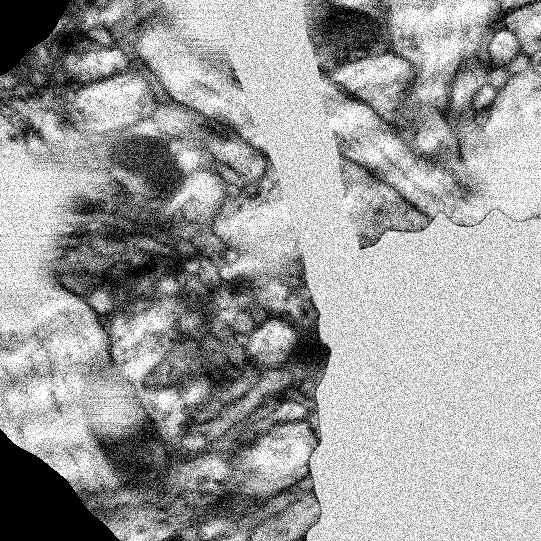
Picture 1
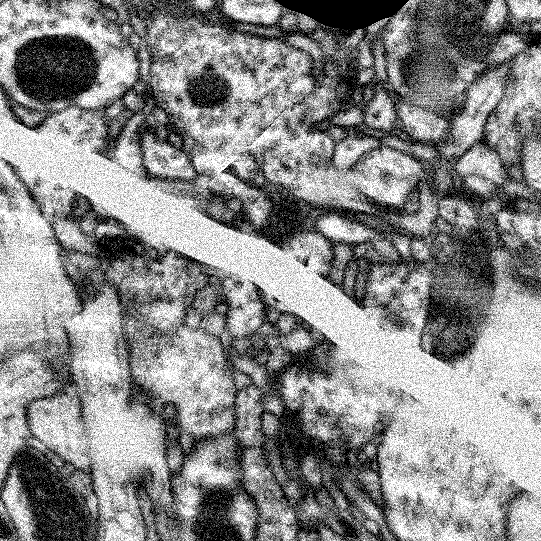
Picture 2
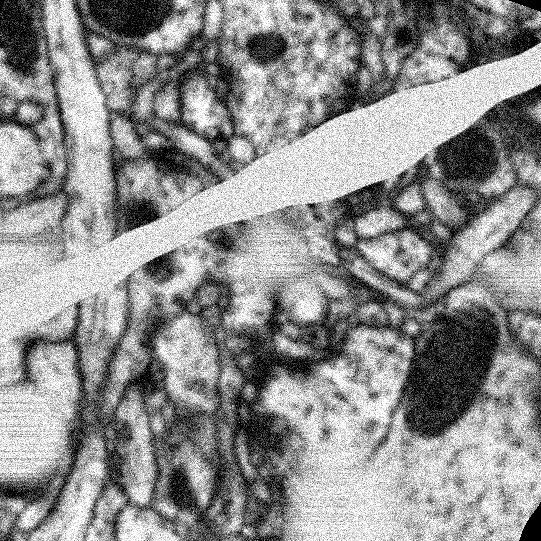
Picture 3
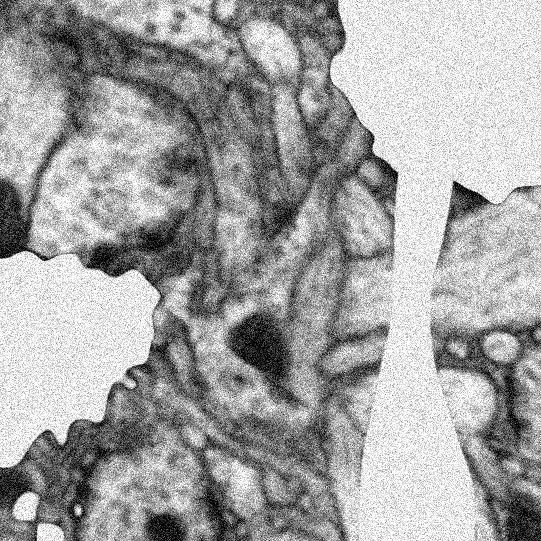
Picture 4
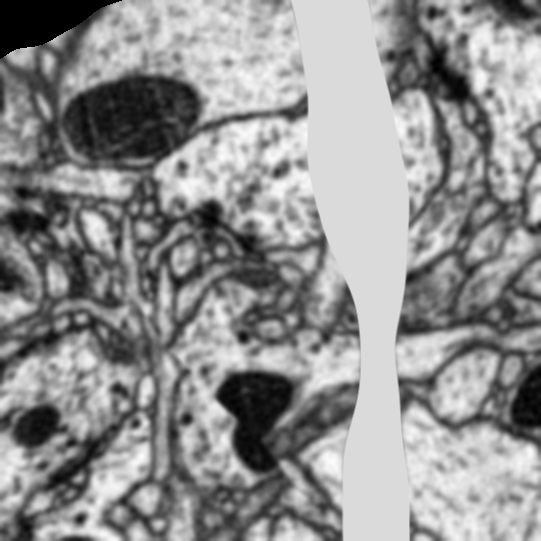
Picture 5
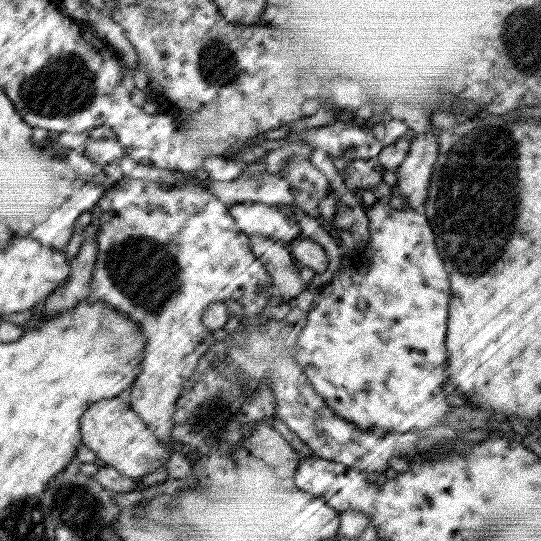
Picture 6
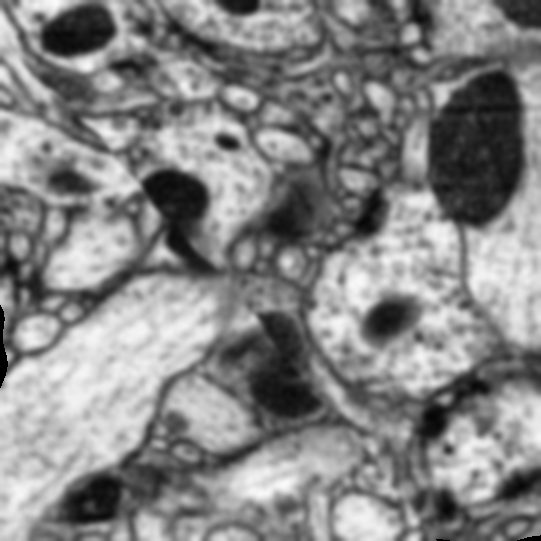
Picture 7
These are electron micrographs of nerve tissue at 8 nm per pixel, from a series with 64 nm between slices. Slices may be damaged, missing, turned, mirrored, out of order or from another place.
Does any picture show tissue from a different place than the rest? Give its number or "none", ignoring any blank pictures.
none

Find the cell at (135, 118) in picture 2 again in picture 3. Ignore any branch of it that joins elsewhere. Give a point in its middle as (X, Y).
(166, 101)

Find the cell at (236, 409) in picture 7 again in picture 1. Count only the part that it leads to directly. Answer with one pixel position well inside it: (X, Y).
(386, 81)

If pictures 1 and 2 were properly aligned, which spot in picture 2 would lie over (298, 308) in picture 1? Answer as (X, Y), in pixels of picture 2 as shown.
(238, 290)

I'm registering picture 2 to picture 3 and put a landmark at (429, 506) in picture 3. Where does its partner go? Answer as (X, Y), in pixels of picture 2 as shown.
(457, 458)

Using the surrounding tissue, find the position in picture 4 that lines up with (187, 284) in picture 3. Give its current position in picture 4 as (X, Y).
(227, 314)

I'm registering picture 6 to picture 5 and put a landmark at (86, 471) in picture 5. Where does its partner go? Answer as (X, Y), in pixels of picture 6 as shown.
(155, 116)

